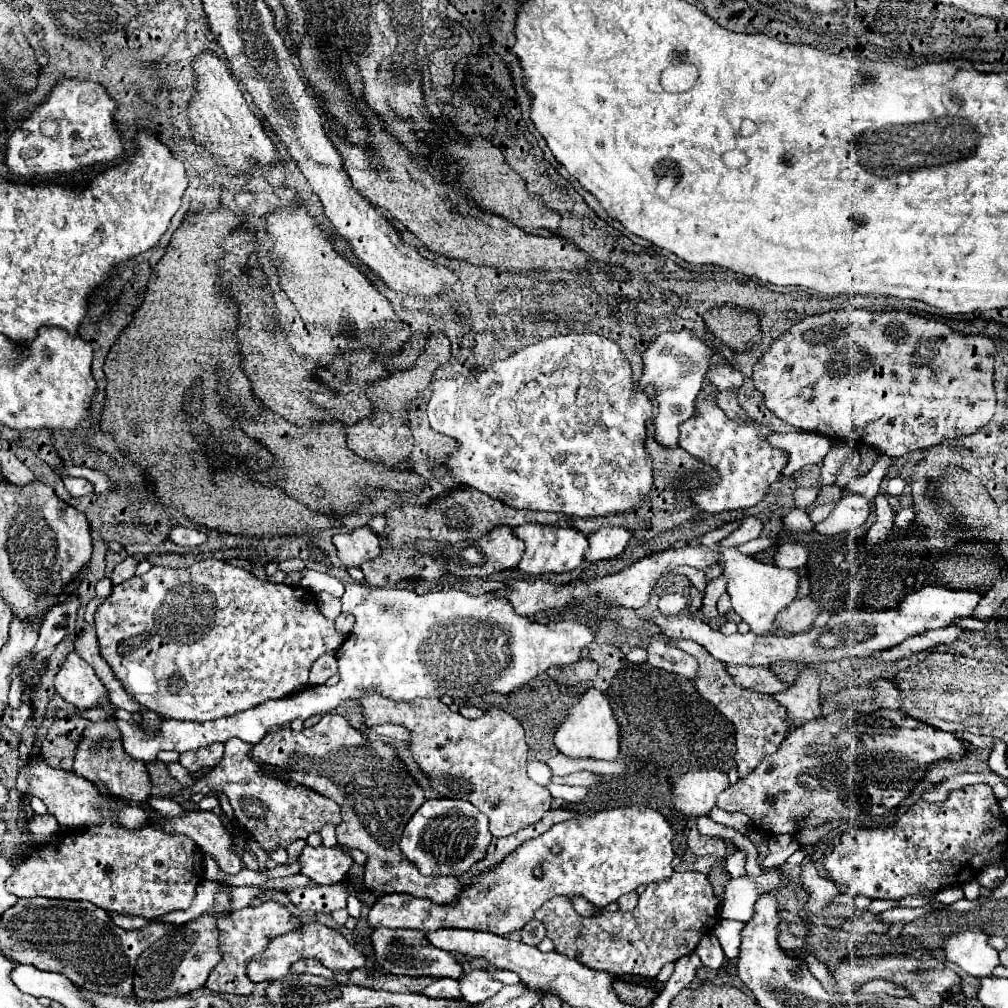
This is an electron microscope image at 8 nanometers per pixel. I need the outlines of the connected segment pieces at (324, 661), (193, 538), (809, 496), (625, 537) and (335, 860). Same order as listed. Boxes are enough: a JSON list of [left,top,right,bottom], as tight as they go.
[[310,655,338,685],[170,527,206,547],[794,487,818,513],[586,527,632,563],[298,845,352,885]]

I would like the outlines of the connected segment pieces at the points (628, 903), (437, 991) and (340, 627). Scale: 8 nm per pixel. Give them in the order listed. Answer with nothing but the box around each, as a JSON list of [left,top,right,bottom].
[[617,891,638,912],[422,977,460,999],[335,613,355,634]]

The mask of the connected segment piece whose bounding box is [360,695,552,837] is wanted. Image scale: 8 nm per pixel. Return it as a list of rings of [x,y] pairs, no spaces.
[[[368,695],[368,699],[360,701],[364,723],[366,725],[380,725],[380,723],[398,723],[412,731],[410,749],[416,755],[414,759],[420,763],[422,771],[430,775],[432,787],[442,797],[454,799],[468,799],[474,803],[488,819],[490,831],[494,837],[506,837],[510,833],[520,831],[522,827],[538,823],[548,811],[552,803],[552,795],[546,787],[534,783],[526,773],[526,755],[528,745],[524,741],[524,729],[510,713],[494,707],[486,711],[480,719],[464,719],[460,713],[452,713],[448,705],[440,699],[414,699],[414,701],[394,701],[380,695]]]

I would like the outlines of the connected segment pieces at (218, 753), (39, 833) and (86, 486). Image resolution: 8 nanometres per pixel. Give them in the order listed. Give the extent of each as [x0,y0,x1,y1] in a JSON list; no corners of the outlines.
[[180,743,224,773],[26,813,60,845],[64,479,94,497]]

